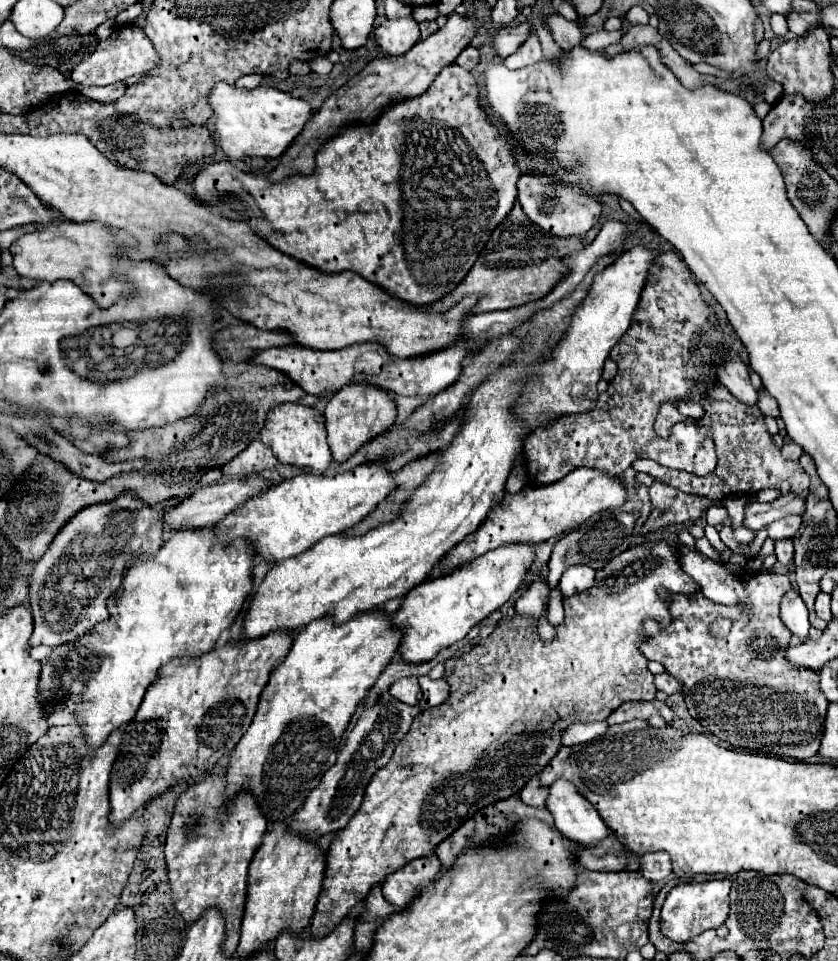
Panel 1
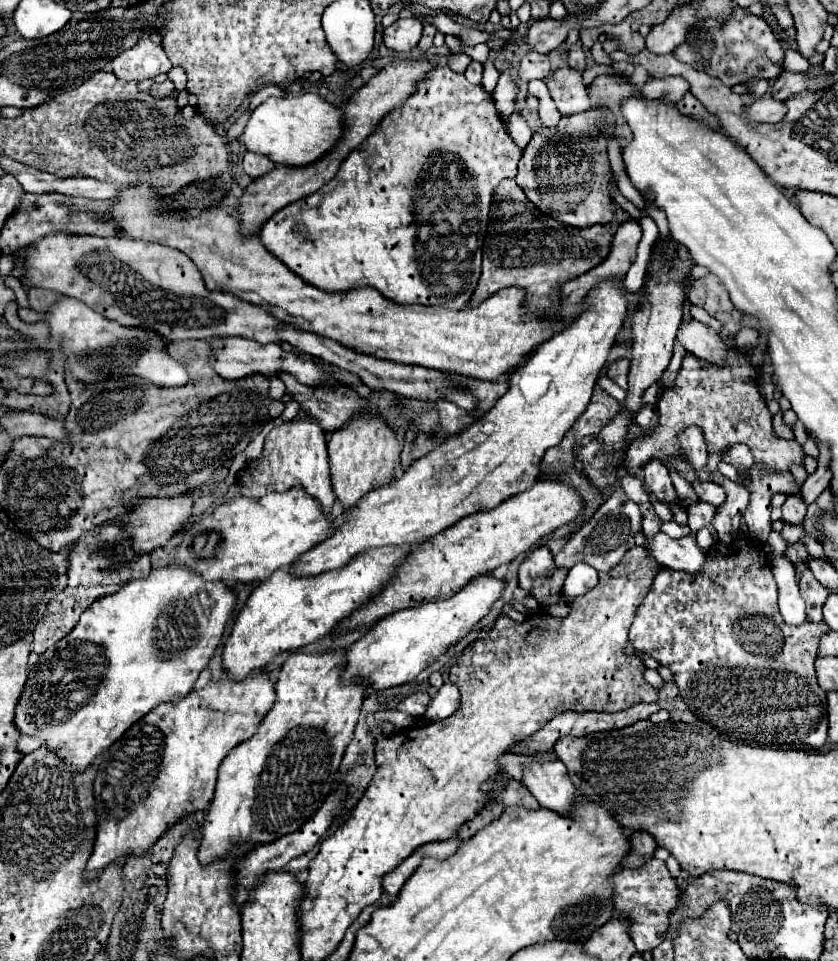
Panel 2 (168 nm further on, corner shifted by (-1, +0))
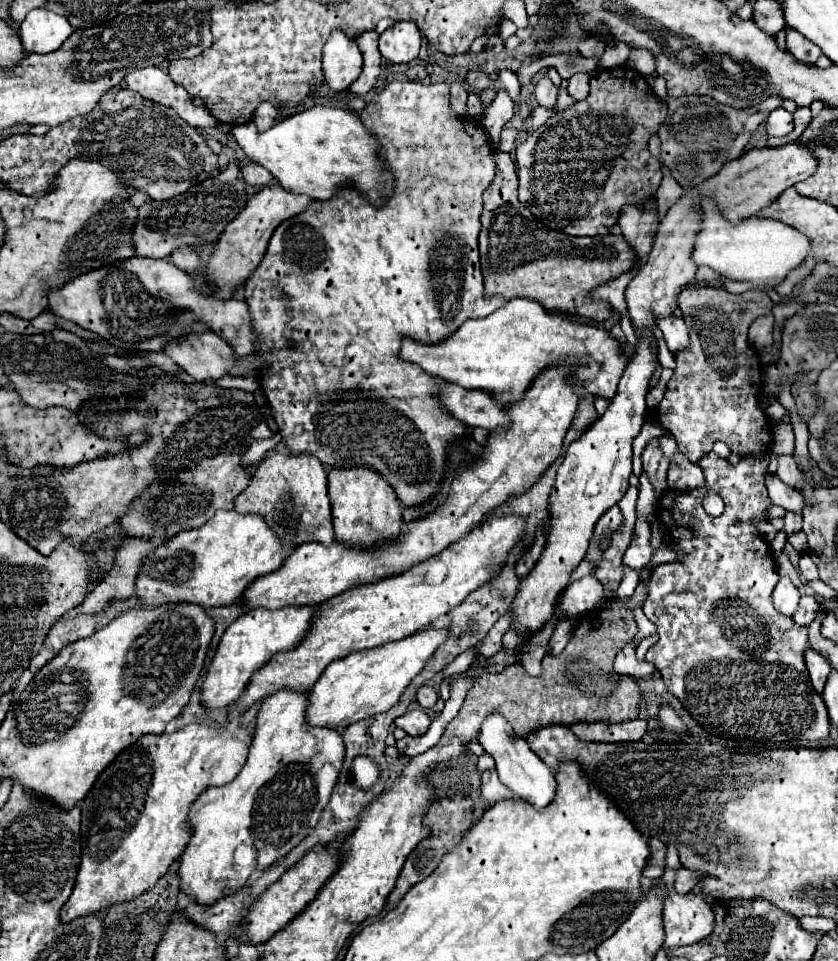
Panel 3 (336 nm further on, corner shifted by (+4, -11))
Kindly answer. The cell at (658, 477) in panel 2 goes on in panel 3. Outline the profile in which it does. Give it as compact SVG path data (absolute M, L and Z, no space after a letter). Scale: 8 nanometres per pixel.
M656 437L650 439L650 443L646 445L646 449L642 453L642 465L644 465L644 471L648 473L654 489L656 489L656 495L662 495L668 489L668 485L666 485L666 471L668 471L670 463L664 457Z

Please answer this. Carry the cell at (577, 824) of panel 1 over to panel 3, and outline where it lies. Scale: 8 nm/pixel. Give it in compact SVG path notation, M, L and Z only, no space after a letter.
M490 713L484 719L480 729L482 731L478 735L478 743L496 761L496 771L500 775L500 781L506 787L510 787L514 791L514 795L530 801L536 809L546 807L552 801L552 797L556 795L556 779L554 779L554 773L546 767L546 763L528 747L526 739L520 739L514 733L510 721L500 713Z

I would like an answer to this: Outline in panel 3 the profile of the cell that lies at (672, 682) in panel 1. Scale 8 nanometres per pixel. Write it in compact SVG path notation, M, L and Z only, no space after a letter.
M630 641L618 653L618 657L614 661L614 671L618 675L630 675L630 677L652 677L652 675L658 675L652 665L648 665L646 661L640 661L636 657L636 643L634 641Z

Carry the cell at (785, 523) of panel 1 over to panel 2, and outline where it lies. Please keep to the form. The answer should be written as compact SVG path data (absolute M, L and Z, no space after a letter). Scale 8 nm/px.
M789 496L789 498L785 500L785 504L781 506L781 510L783 510L783 522L799 526L799 524L803 524L803 520L805 520L807 506L799 500L799 496Z

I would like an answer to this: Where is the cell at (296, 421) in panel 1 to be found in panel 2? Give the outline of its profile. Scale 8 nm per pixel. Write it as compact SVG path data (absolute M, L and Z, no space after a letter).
M295 418L275 426L265 438L263 454L257 462L251 462L239 480L243 496L259 498L267 492L285 492L287 488L301 484L311 496L315 496L323 508L331 508L335 502L335 492L329 476L329 456L327 438L323 428L313 418Z

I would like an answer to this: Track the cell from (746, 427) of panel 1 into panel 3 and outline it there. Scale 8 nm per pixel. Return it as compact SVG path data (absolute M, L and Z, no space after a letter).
M686 287L678 295L678 307L682 309L684 323L690 331L690 345L682 351L676 351L676 375L672 375L672 379L668 381L666 395L658 405L656 417L660 425L670 431L670 435L678 443L678 449L692 463L698 463L698 459L706 455L706 451L712 451L714 441L726 443L730 451L740 453L742 457L768 451L772 429L758 405L762 371L756 351L748 343L748 327L756 317L770 313L772 299L762 291L746 291L742 295L734 295L714 287Z

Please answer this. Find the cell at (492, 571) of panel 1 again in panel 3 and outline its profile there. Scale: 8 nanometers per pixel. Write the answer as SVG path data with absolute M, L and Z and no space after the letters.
M432 627L406 639L386 643L384 647L358 651L348 655L346 659L330 663L308 695L306 721L312 727L346 729L356 721L388 711L394 703L398 703L400 695L408 687L408 683L422 671L430 655L446 641L446 635L446 629Z

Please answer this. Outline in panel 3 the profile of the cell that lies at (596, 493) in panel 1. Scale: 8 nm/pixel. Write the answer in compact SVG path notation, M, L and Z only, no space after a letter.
M492 517L490 521L480 523L476 529L472 529L466 537L446 547L446 551L440 551L438 555L426 559L426 563L418 563L404 573L380 579L376 583L352 587L350 591L322 603L316 609L318 615L312 617L310 629L306 631L302 643L288 653L274 655L266 667L258 669L252 675L240 699L228 709L228 721L240 717L256 701L280 689L308 693L318 681L324 667L336 659L344 659L354 651L374 649L384 643L404 639L408 635L414 635L418 629L424 629L454 609L458 603L462 603L466 595L486 583L490 575L496 575L522 535L522 517Z

